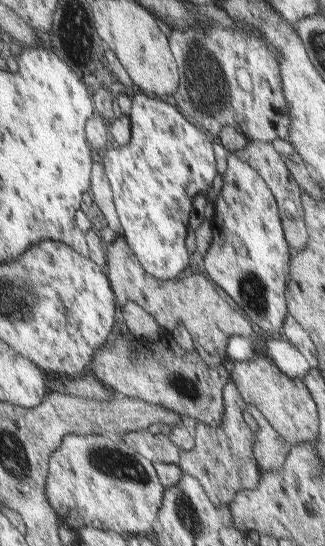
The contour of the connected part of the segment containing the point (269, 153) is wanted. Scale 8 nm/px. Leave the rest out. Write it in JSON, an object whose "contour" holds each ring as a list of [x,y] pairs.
{"contour":[[[249,141],[244,149],[235,152],[236,156],[246,161],[253,169],[261,174],[261,178],[265,180],[267,187],[271,190],[279,213],[282,214],[283,229],[287,241],[290,242],[293,251],[301,251],[305,249],[308,235],[304,222],[304,209],[302,208],[302,199],[300,195],[302,190],[295,178],[291,175],[289,168],[286,166],[285,158],[277,153],[277,150],[271,143],[263,141]]]}

